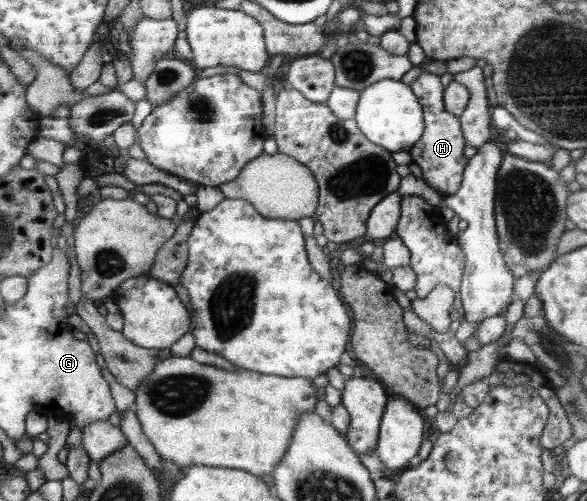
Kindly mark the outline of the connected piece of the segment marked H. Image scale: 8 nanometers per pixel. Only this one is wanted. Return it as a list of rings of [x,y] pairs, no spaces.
[[[423,71],[409,85],[422,105],[424,131],[422,137],[409,150],[413,163],[422,169],[422,179],[442,196],[452,196],[460,188],[462,172],[469,159],[464,157],[466,141],[461,129],[459,116],[444,109],[444,85],[440,76]]]

